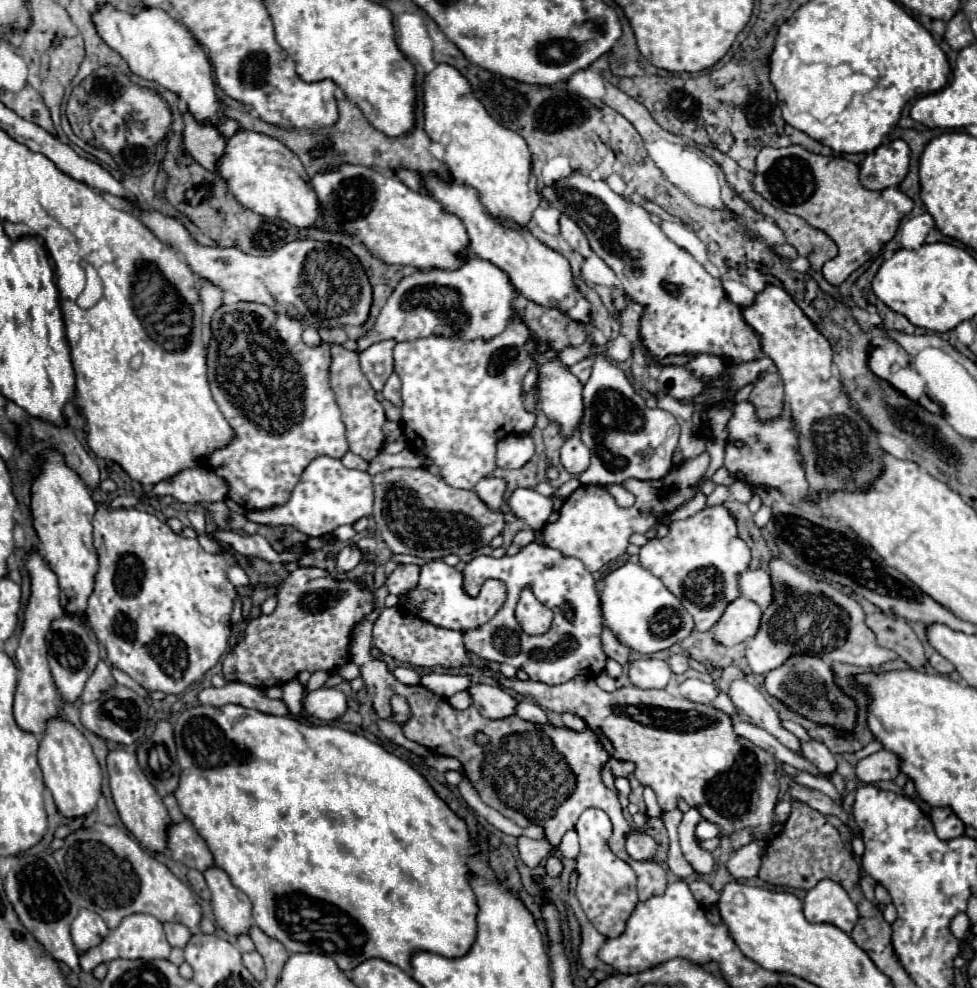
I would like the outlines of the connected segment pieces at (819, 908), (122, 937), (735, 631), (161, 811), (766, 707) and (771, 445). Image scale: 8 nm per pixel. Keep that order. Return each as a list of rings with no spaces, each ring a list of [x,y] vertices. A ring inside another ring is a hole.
[[[820,880],[804,898],[804,914],[810,922],[828,922],[844,932],[852,932],[858,922],[856,904],[846,890],[832,880]]]
[[[130,914],[126,916],[118,928],[110,930],[110,934],[94,948],[86,950],[80,954],[80,968],[84,972],[92,972],[96,966],[100,964],[106,964],[110,960],[116,960],[116,958],[126,958],[126,960],[136,960],[136,958],[142,958],[142,960],[158,960],[158,958],[168,958],[170,954],[170,944],[164,936],[164,930],[162,930],[162,924],[154,918],[154,916],[148,916],[148,914]]]
[[[738,598],[728,604],[724,616],[714,626],[714,640],[726,646],[734,646],[746,642],[746,638],[754,638],[762,622],[762,608],[752,600]]]
[[[112,748],[108,750],[106,766],[108,766],[108,776],[110,776],[112,798],[114,798],[114,804],[118,808],[118,814],[124,826],[148,850],[160,852],[162,848],[166,848],[166,828],[170,824],[170,818],[168,818],[166,806],[162,804],[162,796],[158,796],[154,786],[146,780],[142,768],[136,762],[136,756],[126,752],[124,748]]]
[[[746,678],[730,682],[728,696],[734,702],[734,706],[738,706],[756,726],[760,726],[766,732],[770,732],[772,736],[776,736],[790,750],[794,750],[794,752],[800,750],[798,738],[780,726],[780,718],[772,710],[772,706],[766,702],[764,694],[758,688],[754,688]]]
[[[748,402],[734,404],[734,416],[728,422],[728,446],[724,468],[738,480],[748,482],[750,486],[770,486],[786,494],[794,504],[804,504],[802,498],[808,492],[808,482],[804,478],[802,462],[798,456],[798,434],[790,420],[778,418],[772,422],[758,422],[754,414],[754,406]],[[742,440],[744,448],[736,448],[734,442]]]

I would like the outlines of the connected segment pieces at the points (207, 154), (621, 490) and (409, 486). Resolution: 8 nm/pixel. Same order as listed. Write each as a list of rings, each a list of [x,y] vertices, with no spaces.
[[[188,112],[184,114],[184,118],[186,118],[184,126],[186,150],[198,164],[210,168],[210,172],[218,172],[218,160],[226,152],[226,140],[218,134],[214,126],[198,124]]]
[[[610,484],[610,486],[604,486],[604,488],[614,496],[618,506],[624,506],[624,508],[634,506],[634,494],[626,492],[626,488],[622,484]]]
[[[392,468],[372,478],[374,520],[394,554],[416,554],[438,560],[448,554],[470,554],[498,536],[504,528],[504,514],[490,510],[472,490],[450,488],[440,476],[424,468]]]

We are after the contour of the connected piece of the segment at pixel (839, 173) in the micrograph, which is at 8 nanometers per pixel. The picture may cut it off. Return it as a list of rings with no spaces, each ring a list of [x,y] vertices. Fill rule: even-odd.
[[[802,146],[762,148],[756,158],[754,190],[772,206],[804,218],[810,226],[826,232],[838,246],[840,254],[822,268],[824,278],[838,286],[880,248],[890,242],[900,220],[912,212],[914,202],[898,188],[870,192],[858,182],[858,166],[844,158],[820,156]]]

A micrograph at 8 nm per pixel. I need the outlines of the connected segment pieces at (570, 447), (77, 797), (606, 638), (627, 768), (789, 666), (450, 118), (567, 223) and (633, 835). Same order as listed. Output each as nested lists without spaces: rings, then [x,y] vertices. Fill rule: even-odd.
[[[572,436],[564,442],[560,450],[560,462],[574,476],[580,476],[590,466],[590,450],[582,444],[580,436]]]
[[[54,718],[48,722],[38,750],[38,764],[44,774],[44,784],[52,792],[56,808],[66,818],[90,816],[102,796],[102,770],[88,740],[70,722]]]
[[[610,628],[602,630],[602,648],[604,648],[608,658],[612,658],[612,660],[616,660],[620,664],[628,662],[630,650],[618,640],[618,636],[614,636],[614,632],[610,632]]]
[[[610,758],[610,771],[614,778],[616,776],[629,776],[635,770],[635,764],[629,761],[618,761],[615,758]]]
[[[806,654],[788,656],[782,666],[764,674],[764,688],[770,696],[778,698],[792,712],[798,712],[802,718],[818,726],[830,726],[838,734],[852,732],[856,726],[858,718],[856,700],[844,694],[844,690],[836,682],[834,668],[818,656],[806,656]]]
[[[438,64],[424,80],[424,128],[434,142],[446,136],[444,164],[454,180],[478,190],[486,210],[502,220],[526,228],[540,208],[540,194],[532,174],[528,146],[520,134],[498,124],[472,96],[468,80],[452,66]]]
[[[564,214],[560,216],[560,234],[562,234],[562,238],[570,244],[572,250],[580,252],[584,258],[592,256],[592,250],[590,250],[590,246],[588,246],[588,240],[586,240],[584,232],[578,228],[578,224],[576,224],[574,220],[570,220],[570,218],[564,216]]]
[[[632,830],[626,840],[626,850],[634,860],[648,860],[656,852],[656,842],[650,836]]]

